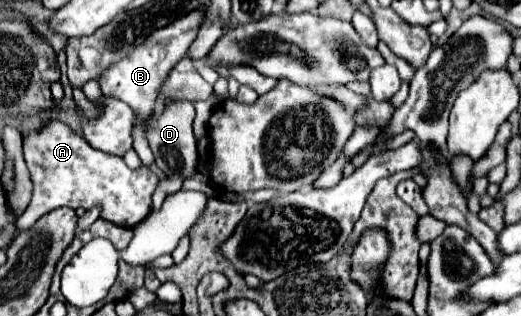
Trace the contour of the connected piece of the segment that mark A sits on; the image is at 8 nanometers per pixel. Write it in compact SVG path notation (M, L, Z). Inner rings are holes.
M59 120L45 122L39 132L27 130L23 136L23 154L33 182L33 198L17 218L19 230L31 228L43 214L61 206L73 210L101 206L101 218L125 228L135 228L151 212L151 196L159 184L157 174L147 166L129 170L123 158L91 148L83 136Z

